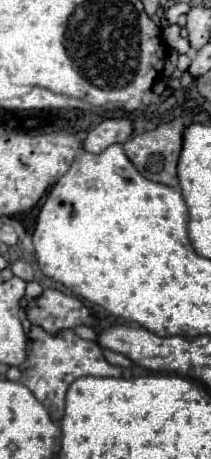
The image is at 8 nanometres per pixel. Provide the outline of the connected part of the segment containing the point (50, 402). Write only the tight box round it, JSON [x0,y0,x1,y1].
[20,324,126,422]

